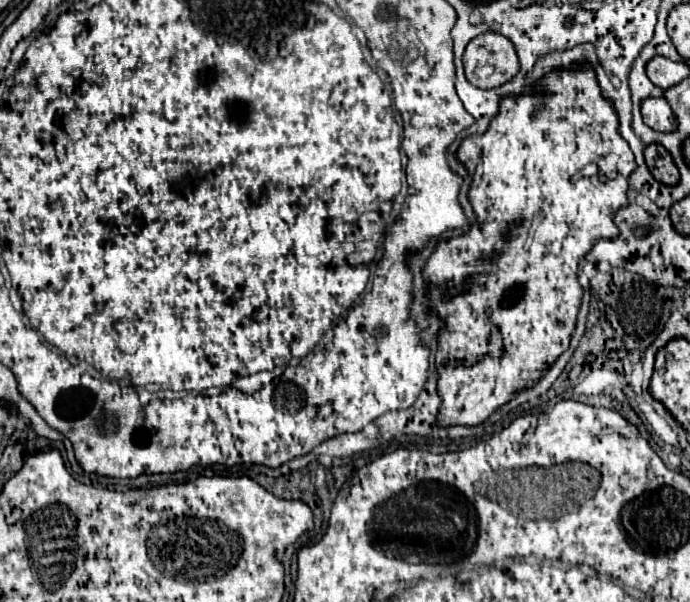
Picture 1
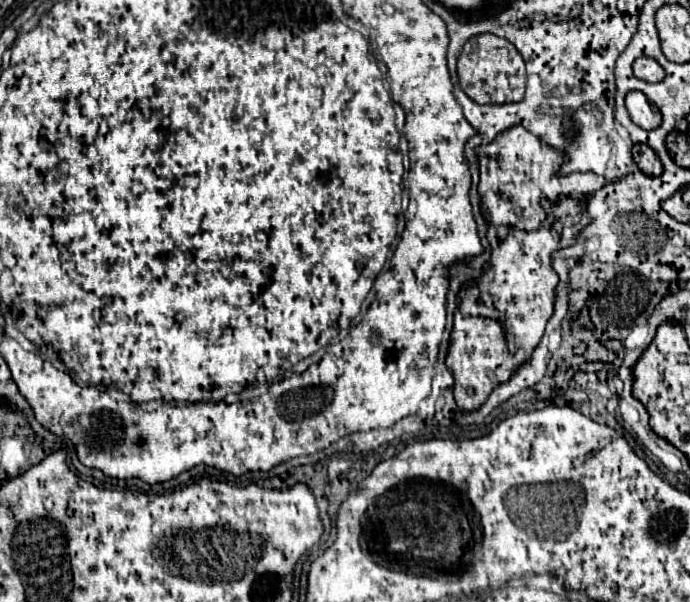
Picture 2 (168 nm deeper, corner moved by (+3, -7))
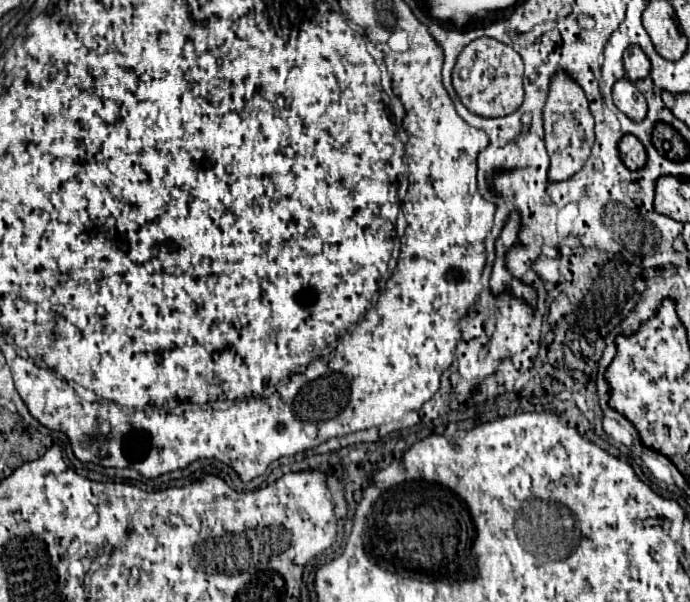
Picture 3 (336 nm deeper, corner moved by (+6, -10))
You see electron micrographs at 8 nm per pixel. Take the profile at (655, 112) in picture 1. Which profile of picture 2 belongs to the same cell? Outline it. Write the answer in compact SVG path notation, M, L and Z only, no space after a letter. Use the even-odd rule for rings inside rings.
M631 90L627 96L625 96L625 108L631 116L631 120L641 126L643 130L653 130L659 126L659 120L661 120L661 114L659 110L647 100L647 96L639 90Z

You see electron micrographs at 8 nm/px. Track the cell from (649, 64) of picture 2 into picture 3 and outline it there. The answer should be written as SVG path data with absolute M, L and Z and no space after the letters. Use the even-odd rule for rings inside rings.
M628 47L624 51L624 71L626 71L626 79L636 83L640 79L648 77L648 71L652 69L650 59L646 57L646 53L640 47Z

